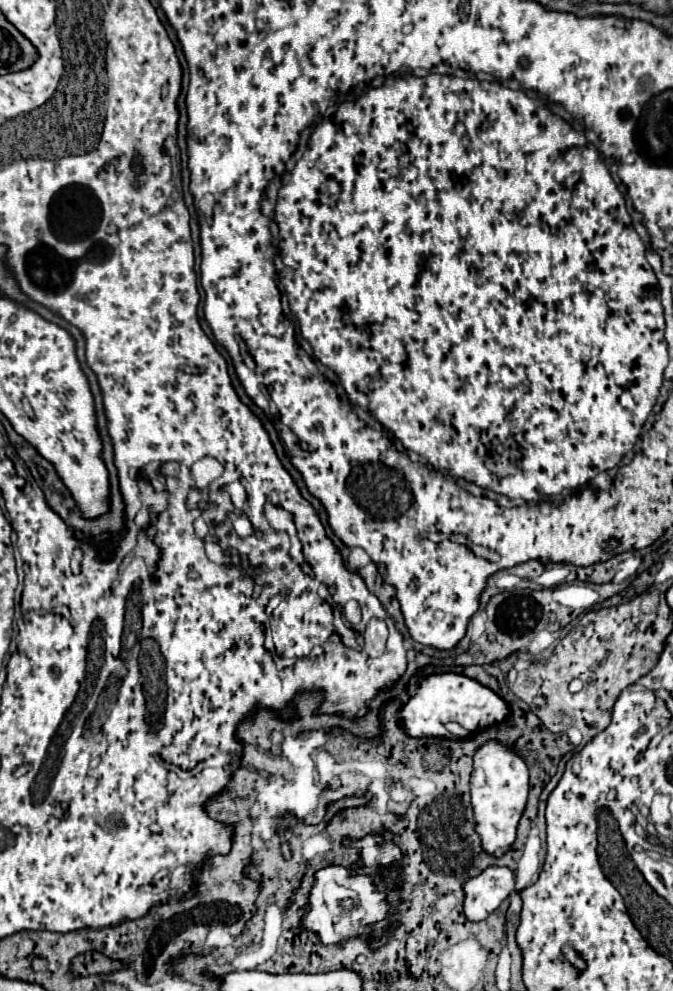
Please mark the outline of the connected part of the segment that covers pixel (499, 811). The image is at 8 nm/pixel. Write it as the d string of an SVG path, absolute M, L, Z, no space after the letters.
M490 741L474 755L474 771L470 779L472 809L476 821L476 833L482 843L482 851L492 857L502 857L516 839L516 827L528 801L528 767L526 763L498 741Z

